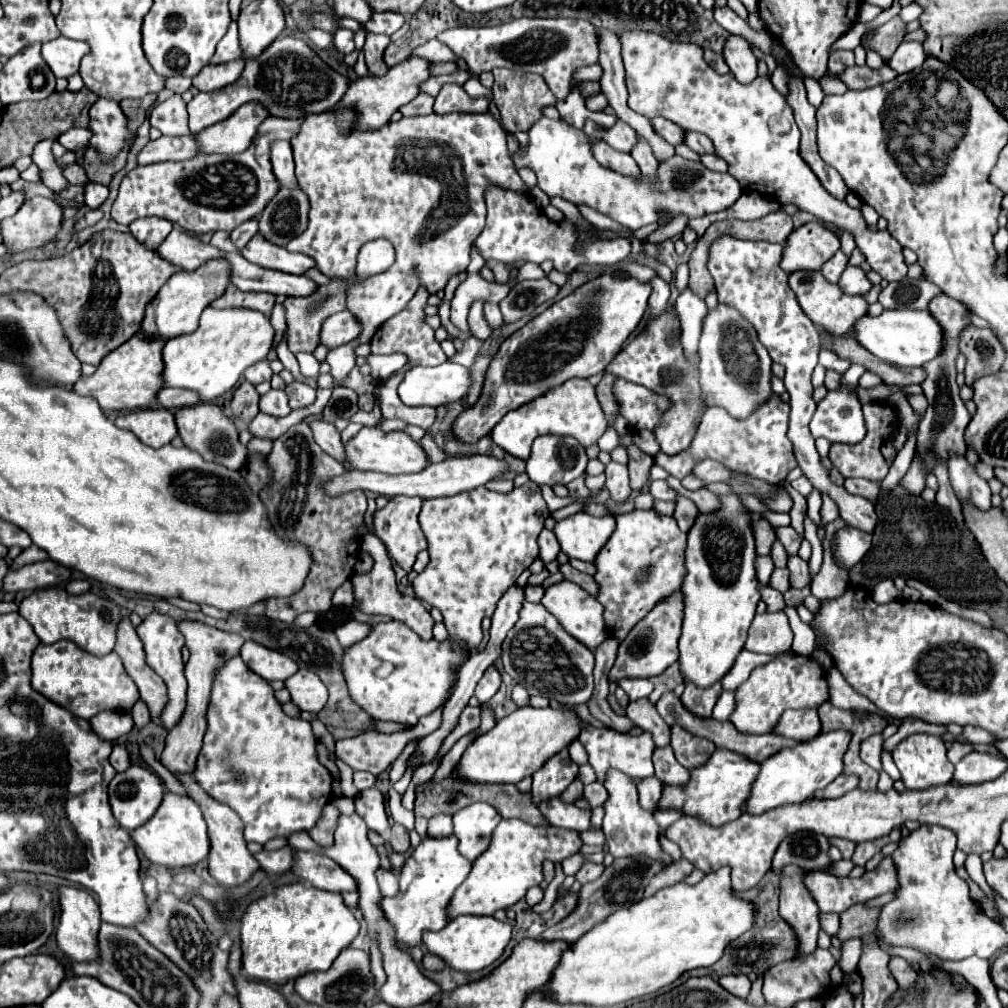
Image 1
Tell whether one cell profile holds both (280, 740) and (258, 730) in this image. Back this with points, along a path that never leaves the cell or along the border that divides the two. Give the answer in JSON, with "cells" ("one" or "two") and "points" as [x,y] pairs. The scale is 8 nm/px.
{"cells":"one","points":[[268,733]]}

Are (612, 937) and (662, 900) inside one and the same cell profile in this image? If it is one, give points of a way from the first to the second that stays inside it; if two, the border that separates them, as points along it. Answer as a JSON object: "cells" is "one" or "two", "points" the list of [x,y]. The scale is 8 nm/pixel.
{"cells":"one","points":[[639,922]]}

